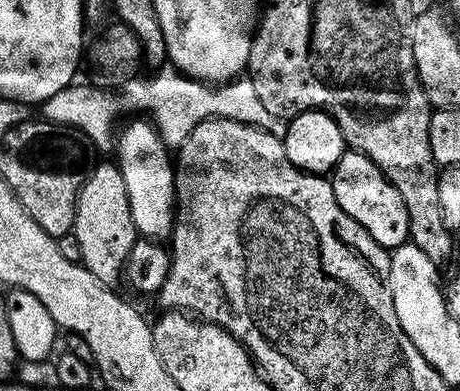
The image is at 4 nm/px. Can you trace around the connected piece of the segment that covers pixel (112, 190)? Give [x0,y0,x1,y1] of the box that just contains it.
[73,161,137,284]

